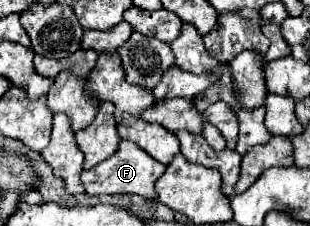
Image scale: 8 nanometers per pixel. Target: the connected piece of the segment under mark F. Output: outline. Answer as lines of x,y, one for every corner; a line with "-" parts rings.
122,140
120,148
116,154
94,166
92,170
82,172
82,186
90,196
100,196
100,194
138,194
148,200
156,198
154,192
154,182
164,174
166,166
148,156
142,148
138,148
134,142

